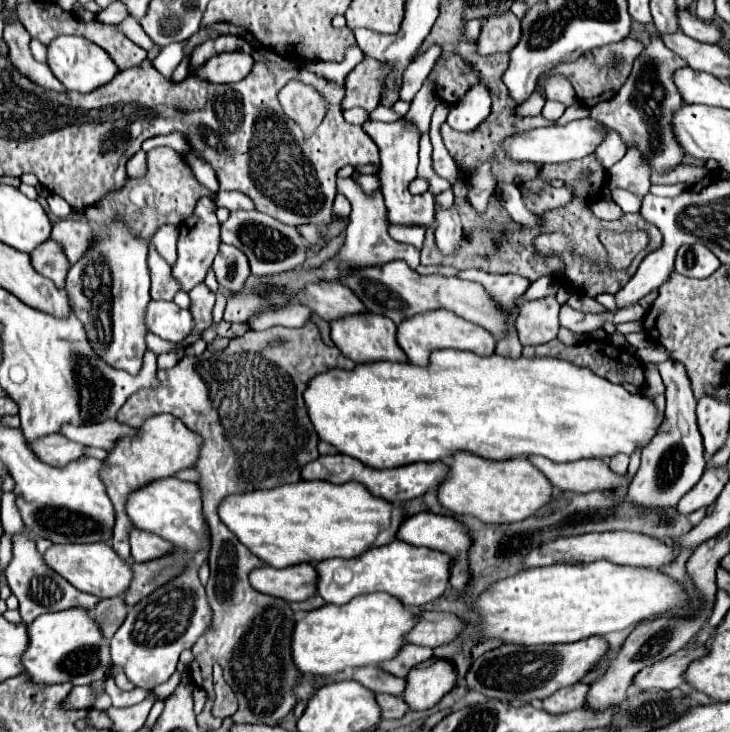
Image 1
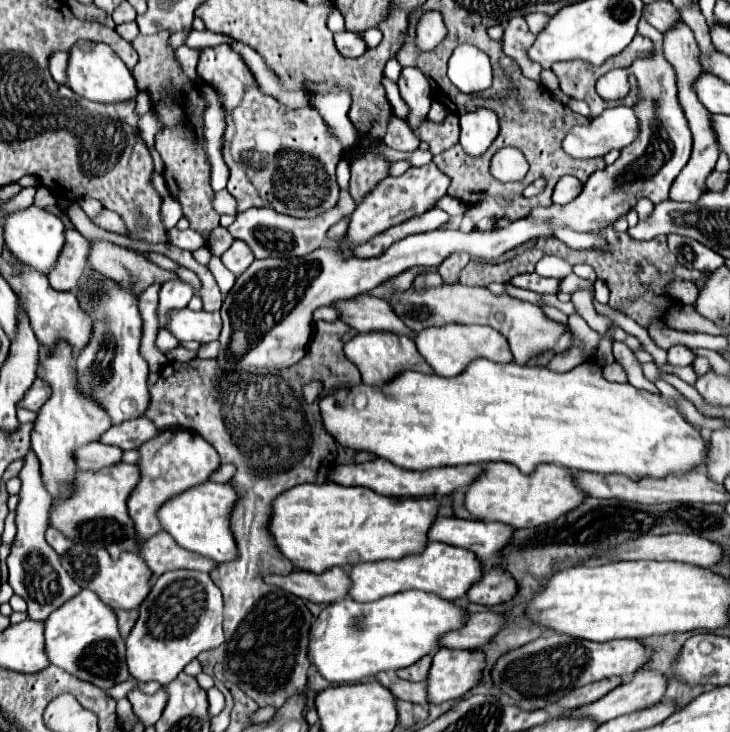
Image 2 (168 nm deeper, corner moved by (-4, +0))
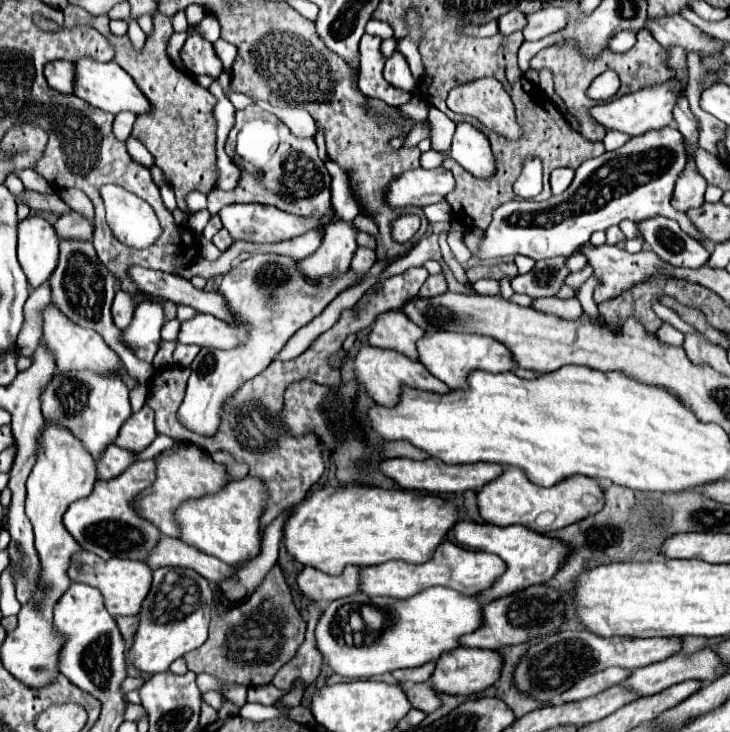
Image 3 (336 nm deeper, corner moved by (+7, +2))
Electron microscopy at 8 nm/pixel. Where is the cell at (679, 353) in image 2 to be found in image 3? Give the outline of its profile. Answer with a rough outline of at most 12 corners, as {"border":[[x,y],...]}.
{"border":[[669,323],[657,331],[657,339],[665,345],[683,347],[683,335]]}

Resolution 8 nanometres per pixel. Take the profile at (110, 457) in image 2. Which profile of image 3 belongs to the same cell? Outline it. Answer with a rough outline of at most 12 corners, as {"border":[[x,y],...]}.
{"border":[[105,447],[95,461],[99,479],[113,479],[133,463],[133,453]]}

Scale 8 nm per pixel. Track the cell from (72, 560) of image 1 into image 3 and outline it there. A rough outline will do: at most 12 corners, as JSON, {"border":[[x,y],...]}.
{"border":[[79,551],[71,581],[97,587],[113,617],[137,615],[151,587],[145,561]]}

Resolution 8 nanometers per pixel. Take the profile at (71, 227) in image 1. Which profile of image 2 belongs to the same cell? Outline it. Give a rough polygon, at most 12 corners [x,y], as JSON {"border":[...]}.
{"border":[[94,239],[88,265],[142,293],[178,277],[140,253]]}

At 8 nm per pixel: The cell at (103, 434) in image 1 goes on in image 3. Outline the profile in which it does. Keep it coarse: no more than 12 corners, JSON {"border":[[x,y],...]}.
{"border":[[145,405],[119,429],[113,443],[137,453],[155,437],[153,409]]}

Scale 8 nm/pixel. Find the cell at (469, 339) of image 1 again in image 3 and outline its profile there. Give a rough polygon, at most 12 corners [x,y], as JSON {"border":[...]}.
{"border":[[425,333],[419,361],[451,389],[473,369],[513,371],[505,345],[485,335]]}

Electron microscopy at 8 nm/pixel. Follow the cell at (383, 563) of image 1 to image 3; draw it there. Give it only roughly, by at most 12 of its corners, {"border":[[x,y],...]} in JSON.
{"border":[[451,541],[427,563],[359,569],[359,591],[405,599],[427,589],[475,597],[505,563]]}

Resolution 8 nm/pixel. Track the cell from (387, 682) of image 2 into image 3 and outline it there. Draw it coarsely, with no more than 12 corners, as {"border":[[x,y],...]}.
{"border":[[401,685],[409,703],[423,713],[441,705],[439,695],[429,687]]}

